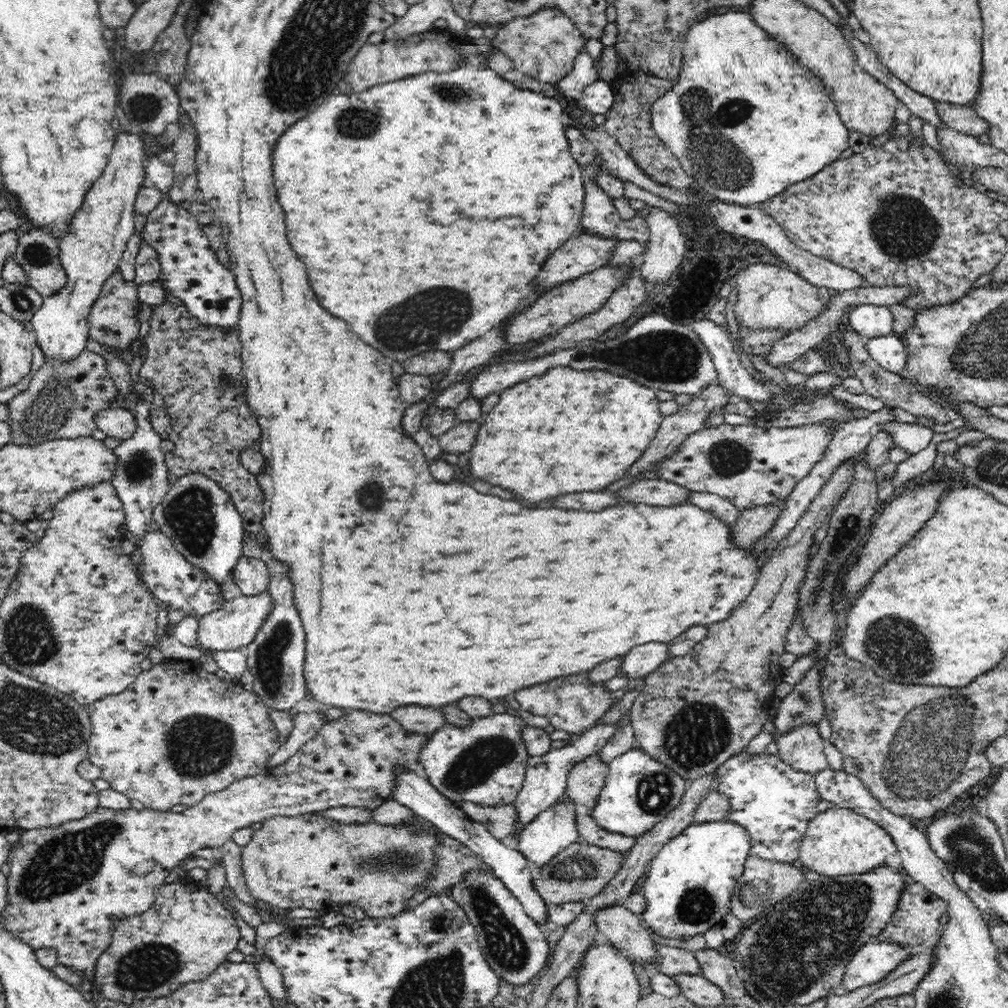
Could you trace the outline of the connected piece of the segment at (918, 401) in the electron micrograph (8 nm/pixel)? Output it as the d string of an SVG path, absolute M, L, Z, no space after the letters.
M847 330L844 334L844 346L847 347L849 353L848 368L854 370L854 374L861 380L866 394L879 398L885 405L891 407L903 408L906 412L910 412L914 416L923 416L923 418L929 418L937 424L948 424L954 415L952 411L942 407L936 400L930 399L928 395L918 391L916 385L904 381L904 376L901 374L894 374L884 370L874 359L871 358L865 347L866 338L862 337L854 330Z

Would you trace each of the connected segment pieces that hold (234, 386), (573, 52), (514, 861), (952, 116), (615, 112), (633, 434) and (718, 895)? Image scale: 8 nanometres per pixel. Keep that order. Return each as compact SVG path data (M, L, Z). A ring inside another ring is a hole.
M169 291L166 294L166 303L152 308L153 318L148 321L142 335L146 352L144 352L145 361L139 370L139 375L151 384L154 392L162 394L163 406L168 416L172 418L169 439L175 446L165 456L168 482L172 483L190 471L204 473L210 479L214 479L230 493L234 506L241 514L243 530L254 533L264 549L266 548L265 532L262 531L261 526L263 492L259 488L255 475L244 468L239 459L239 452L251 448L253 442L258 440L261 430L246 400L246 379L242 371L240 355L242 347L238 331L236 328L203 326L198 319L190 315L182 300L172 296Z
M542 7L531 15L514 17L502 24L492 46L512 59L512 64L521 73L540 82L556 83L573 67L576 56L585 50L585 39L576 25L560 9Z
M398 768L397 782L398 788L395 788L392 800L408 806L409 809L414 811L416 817L430 821L442 833L462 842L471 852L478 855L483 862L490 864L494 869L495 876L502 880L507 889L519 900L526 914L534 919L534 922L546 924L549 921L547 914L549 905L544 903L542 895L534 889L534 879L532 879L532 874L528 869L528 860L523 858L520 851L506 847L495 836L492 836L485 824L470 820L458 805L445 798L430 784L426 776Z
M935 101L935 114L944 126L970 136L986 134L989 129L989 124L979 118L971 104L959 105L948 101Z
M641 70L629 73L624 79L614 79L610 88L614 94L612 108L604 114L602 129L616 139L616 142L631 156L633 161L652 181L672 189L686 190L694 184L693 179L684 171L675 154L660 140L651 123L651 107L675 82L660 79Z
M552 368L546 376L536 376L501 391L499 402L488 416L484 415L470 450L472 458L468 467L476 478L512 490L532 504L570 492L602 490L645 454L664 418L658 409L659 403L652 388L622 376L610 376L610 372Z
M724 819L722 821L706 821L705 823L689 824L685 829L682 829L681 833L678 833L678 836L671 838L666 844L663 844L662 848L657 852L657 855L649 861L651 864L649 873L640 883L642 889L644 889L644 899L646 899L646 910L640 914L645 926L647 928L650 927L652 933L656 933L661 937L686 941L697 935L704 935L714 925L721 924L724 916L730 913L729 906L731 904L733 890L735 889L737 880L741 878L744 872L746 859L751 855L750 842L752 842L750 832L746 831L746 828L742 827L742 824Z

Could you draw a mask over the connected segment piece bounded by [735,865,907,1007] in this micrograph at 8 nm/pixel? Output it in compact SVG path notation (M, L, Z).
M884 865L864 874L823 876L812 882L804 880L793 893L772 906L768 916L760 920L756 918L756 922L742 932L735 944L736 952L742 955L740 976L748 994L760 1004L766 1000L772 1006L779 1007L787 1004L807 1005L824 996L842 992L841 982L846 965L861 946L886 928L897 908L901 890L907 884L905 877L906 874Z

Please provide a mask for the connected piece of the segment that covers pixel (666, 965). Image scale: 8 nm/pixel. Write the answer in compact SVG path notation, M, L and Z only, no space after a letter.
M656 944L656 951L660 960L653 967L646 967L652 973L654 971L674 977L676 974L702 975L702 967L695 957L695 952L678 947Z

